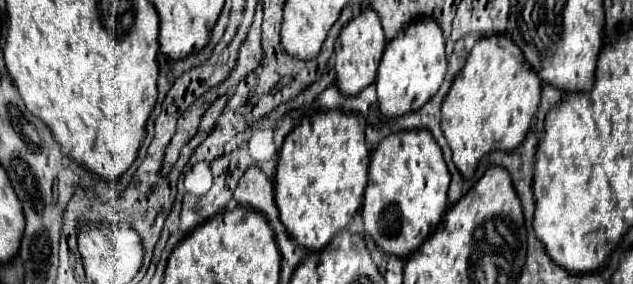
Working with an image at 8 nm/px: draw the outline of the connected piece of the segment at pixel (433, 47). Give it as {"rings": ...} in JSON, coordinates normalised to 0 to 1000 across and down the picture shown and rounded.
{"rings":[[[664,63],[645,85],[622,141],[610,155],[597,232],[594,310],[600,394],[607,408],[638,408],[667,380],[692,324],[705,239],[708,204],[701,190],[701,127],[692,77],[682,63]]]}

